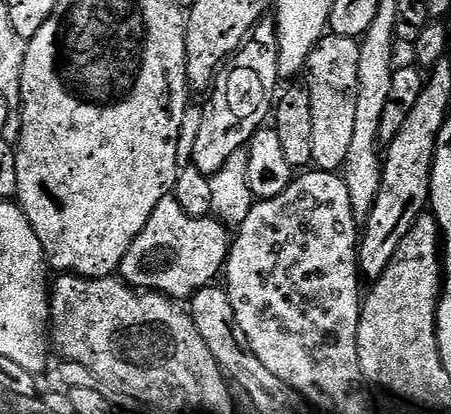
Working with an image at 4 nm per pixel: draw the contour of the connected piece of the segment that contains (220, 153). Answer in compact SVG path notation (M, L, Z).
M264 19L251 30L251 36L235 56L215 74L209 90L207 105L202 106L203 122L197 131L197 143L193 143L191 164L206 177L221 171L238 149L251 143L251 137L268 124L277 101L275 84L280 84L279 75L279 31L276 22Z

